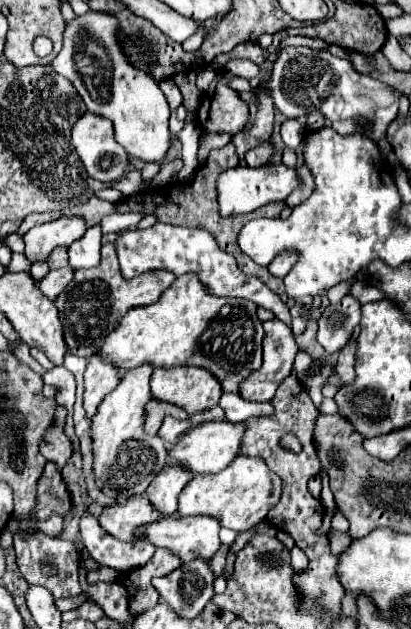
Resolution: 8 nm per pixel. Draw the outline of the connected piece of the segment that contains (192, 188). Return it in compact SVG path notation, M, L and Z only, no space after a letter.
M230 144L220 148L220 150L212 150L210 156L208 156L208 162L206 166L202 166L198 170L198 174L188 182L188 184L166 184L162 188L154 188L150 192L142 192L142 194L134 194L130 198L126 198L124 202L120 204L106 204L98 198L90 198L90 202L86 204L80 204L72 210L72 214L80 214L84 220L86 220L86 226L94 226L94 224L100 224L100 220L108 214L108 212L142 212L142 214L156 214L160 222L164 224L176 224L176 226L188 226L188 228L204 228L208 230L216 242L222 246L222 250L226 250L228 254L232 254L240 266L240 270L248 276L254 276L254 278L260 278L272 292L276 294L282 294L282 280L280 278L274 278L264 266L258 266L256 262L252 262L252 258L248 258L246 254L240 252L238 248L238 232L240 228L252 220L254 216L252 214L244 214L244 216L236 216L236 218L230 218L230 220L222 220L220 214L218 214L218 202L216 202L216 178L220 176L220 172L228 170L228 168L234 168L238 164L238 156L236 156L236 148L232 148Z

